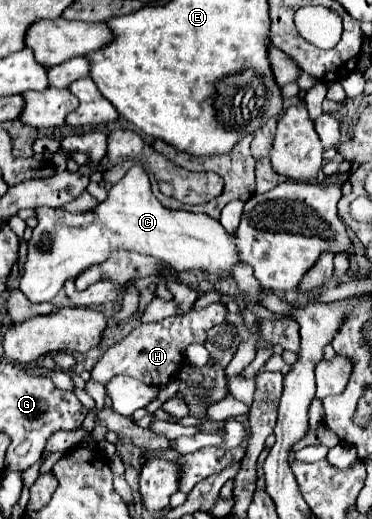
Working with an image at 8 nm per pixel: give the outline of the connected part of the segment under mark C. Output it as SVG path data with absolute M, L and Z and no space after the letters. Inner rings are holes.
M135 164L93 212L69 214L61 208L37 208L39 224L27 242L29 252L19 288L33 304L49 302L67 278L79 276L87 266L107 260L109 252L125 248L159 258L179 272L193 268L205 270L211 278L227 278L237 262L247 262L253 266L254 276L263 288L287 292L301 282L303 274L317 262L323 250L335 254L347 252L351 256L353 246L349 234L337 216L341 186L343 182L321 186L289 180L265 194L253 194L245 202L237 234L231 236L219 220L207 214L171 212L163 208L151 192L147 172Z

